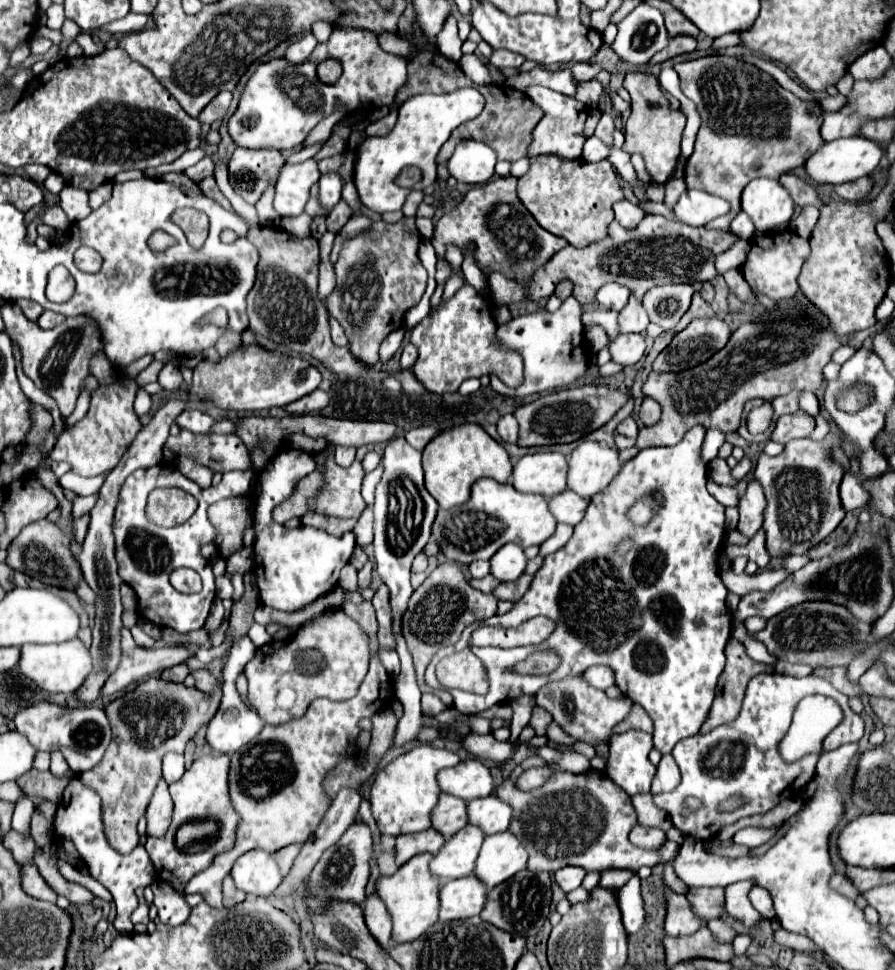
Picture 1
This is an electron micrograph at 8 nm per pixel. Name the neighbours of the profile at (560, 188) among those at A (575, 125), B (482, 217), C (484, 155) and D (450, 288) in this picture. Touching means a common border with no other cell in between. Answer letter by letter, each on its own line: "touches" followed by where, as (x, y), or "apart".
A: touches (555, 156)
B: touches (535, 219)
C: apart
D: apart

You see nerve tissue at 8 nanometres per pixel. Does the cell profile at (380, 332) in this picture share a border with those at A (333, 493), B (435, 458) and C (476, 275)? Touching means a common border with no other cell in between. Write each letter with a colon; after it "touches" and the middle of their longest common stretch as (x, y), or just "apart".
A: apart
B: apart
C: apart

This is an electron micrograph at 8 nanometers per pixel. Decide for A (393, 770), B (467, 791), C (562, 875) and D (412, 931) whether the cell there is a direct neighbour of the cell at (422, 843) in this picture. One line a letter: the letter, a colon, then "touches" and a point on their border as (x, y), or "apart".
A: touches (412, 832)
B: apart
C: apart
D: touches (415, 855)

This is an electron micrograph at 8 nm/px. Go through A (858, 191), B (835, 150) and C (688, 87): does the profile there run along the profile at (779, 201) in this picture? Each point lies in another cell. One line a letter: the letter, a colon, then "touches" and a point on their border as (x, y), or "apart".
A: apart
B: apart
C: touches (749, 183)

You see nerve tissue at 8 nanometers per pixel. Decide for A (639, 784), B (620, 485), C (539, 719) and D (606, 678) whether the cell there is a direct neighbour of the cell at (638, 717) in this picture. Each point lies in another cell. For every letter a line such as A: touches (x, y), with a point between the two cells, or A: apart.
A: touches (633, 728)
B: touches (647, 714)
C: apart
D: apart

